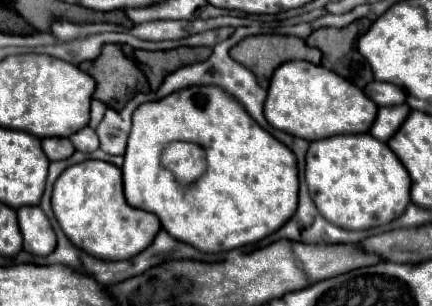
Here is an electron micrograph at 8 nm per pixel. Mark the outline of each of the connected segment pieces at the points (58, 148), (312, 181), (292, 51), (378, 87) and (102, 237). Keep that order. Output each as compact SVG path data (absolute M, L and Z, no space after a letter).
M49 137L43 141L43 151L47 153L49 161L63 161L73 155L73 145L69 139L59 139L59 137Z
M335 135L313 141L306 154L305 179L317 209L341 229L373 229L401 217L409 205L411 179L387 143L365 135Z
M265 35L259 37L259 41L265 41L267 45L257 47L257 81L263 89L269 87L271 71L275 71L279 65L287 61L309 61L313 65L319 65L321 51L315 47L307 47L303 39L299 37L283 37L283 35Z
M373 81L369 83L363 93L367 93L367 97L371 101L375 101L379 107L383 105L401 105L405 103L405 93L403 89L399 89L397 85L389 85L389 83L381 83L381 81Z
M87 159L67 167L55 181L51 207L67 239L77 249L103 261L123 261L135 257L137 253L145 251L161 231L155 215L127 205L121 169L105 161Z

